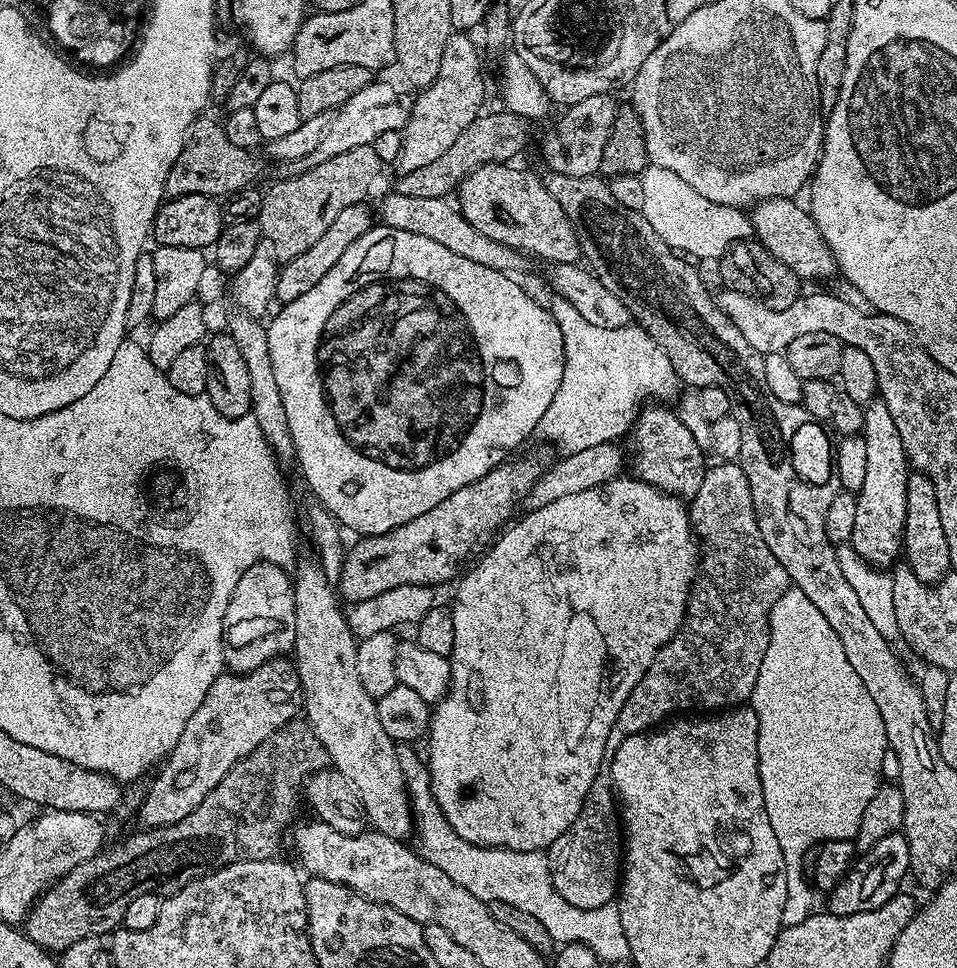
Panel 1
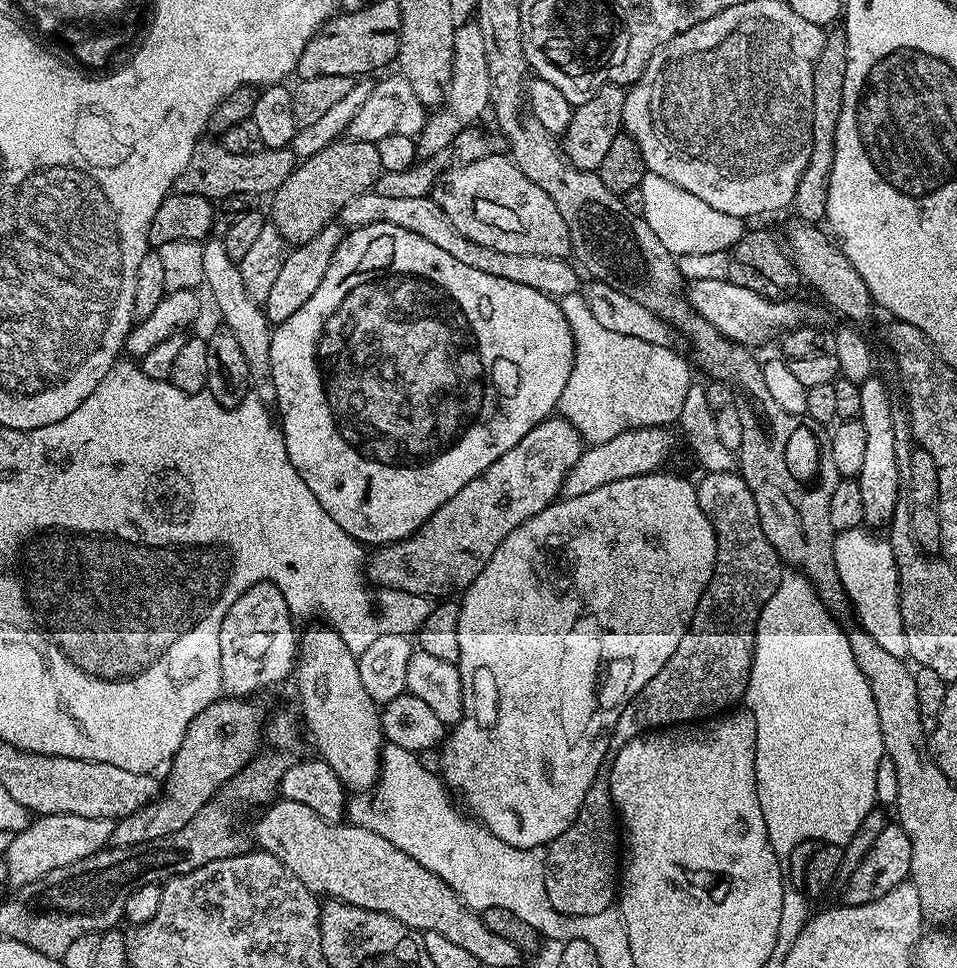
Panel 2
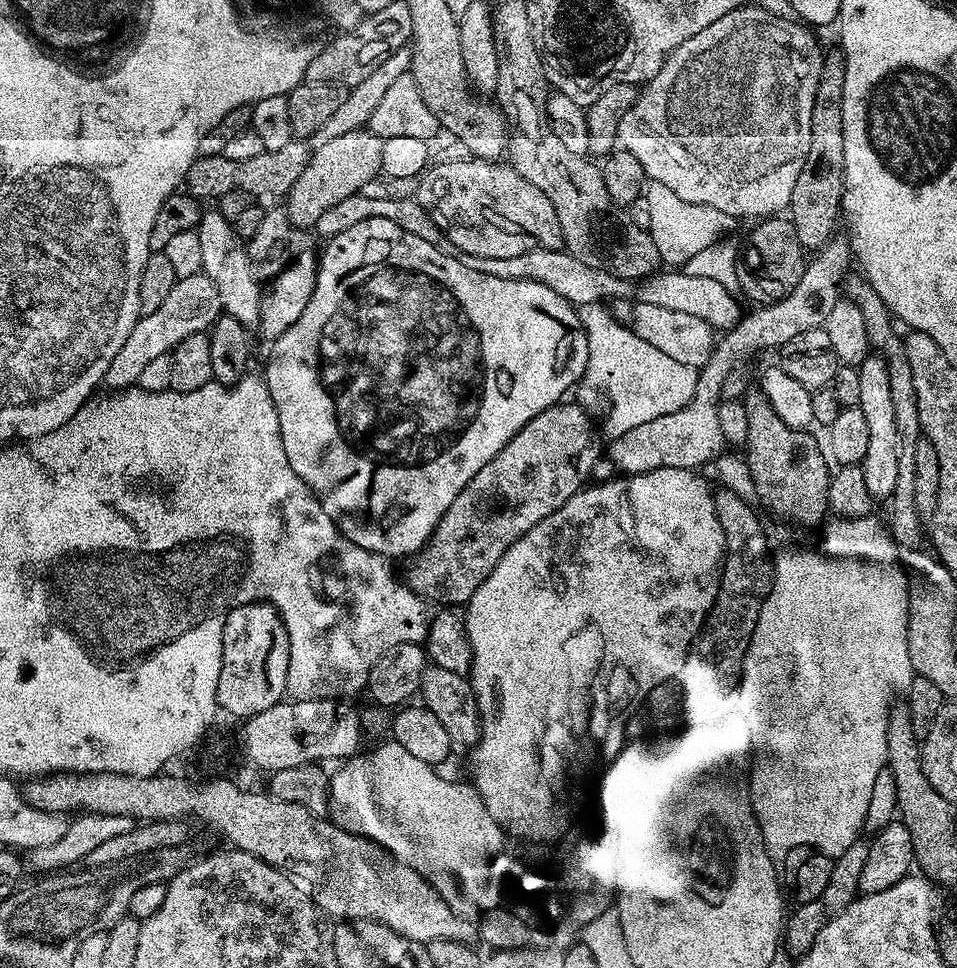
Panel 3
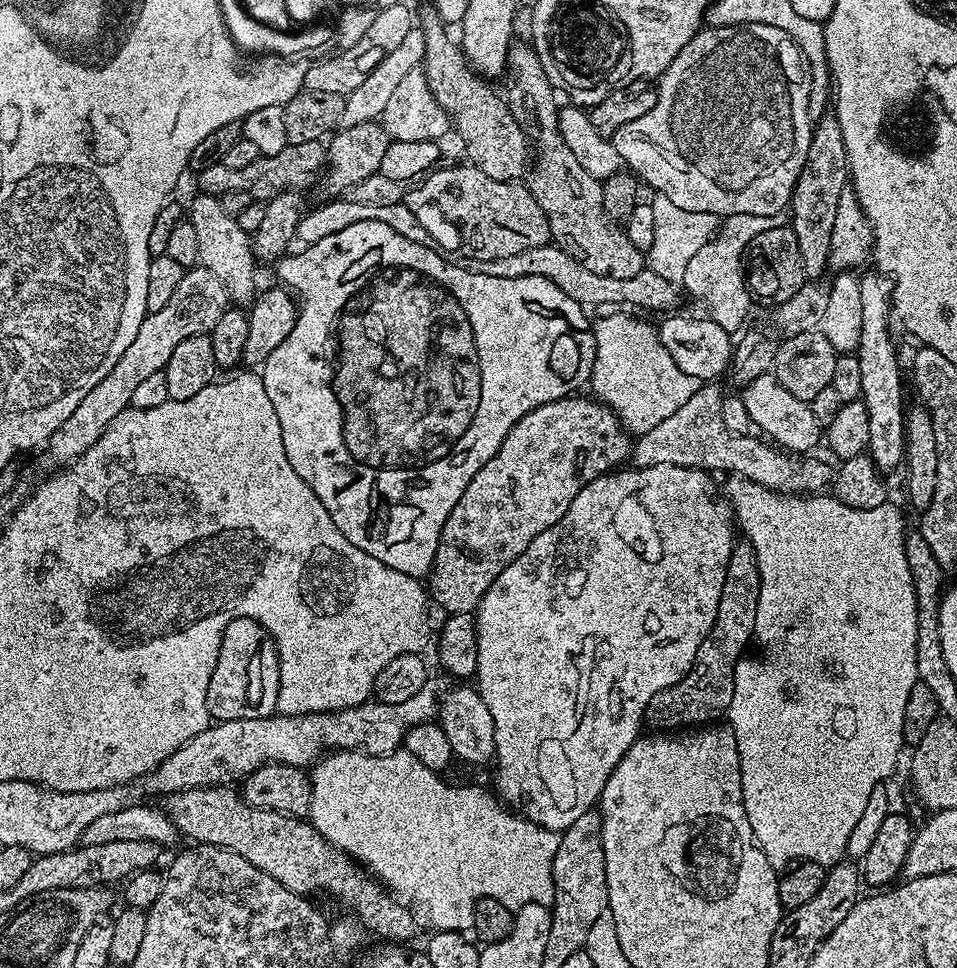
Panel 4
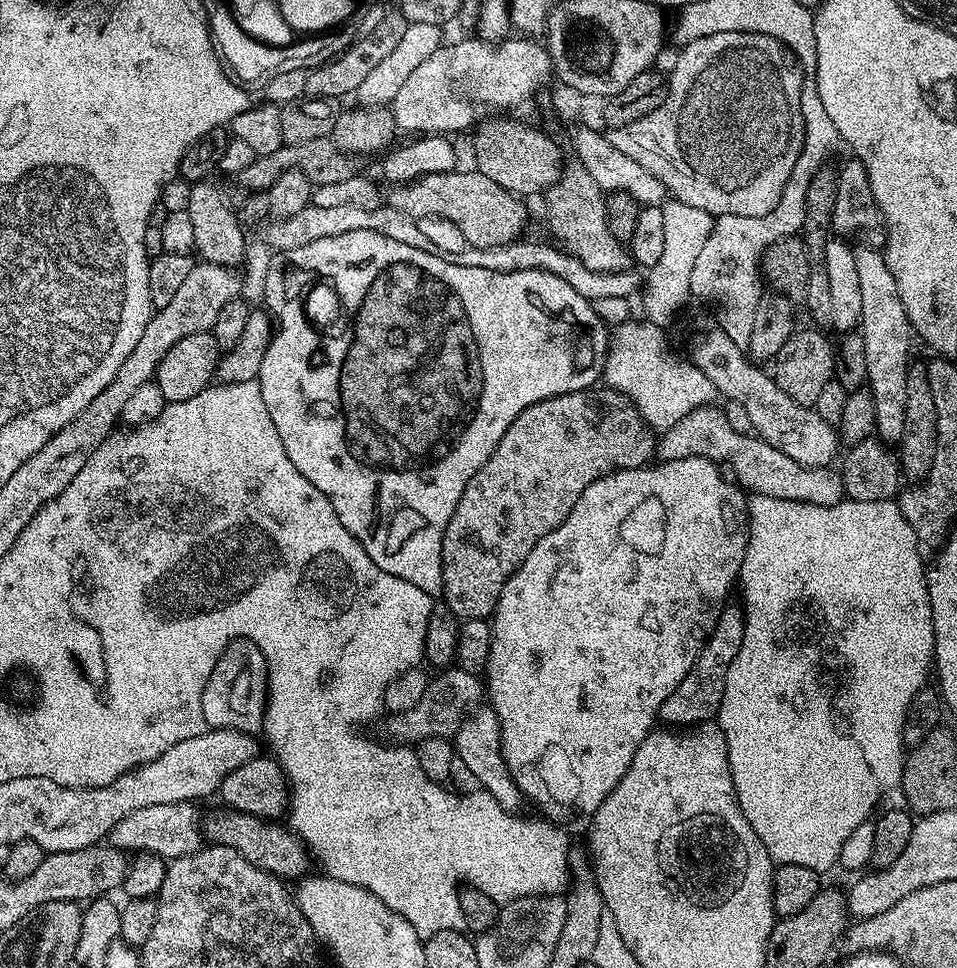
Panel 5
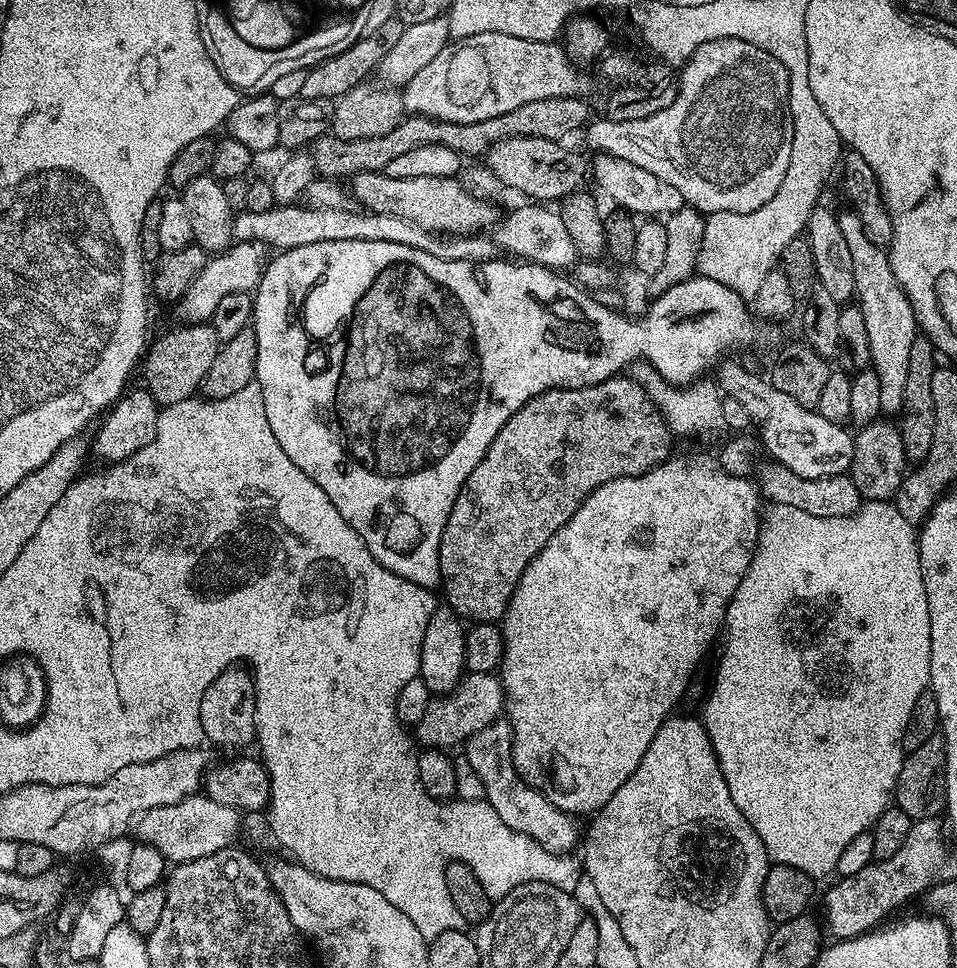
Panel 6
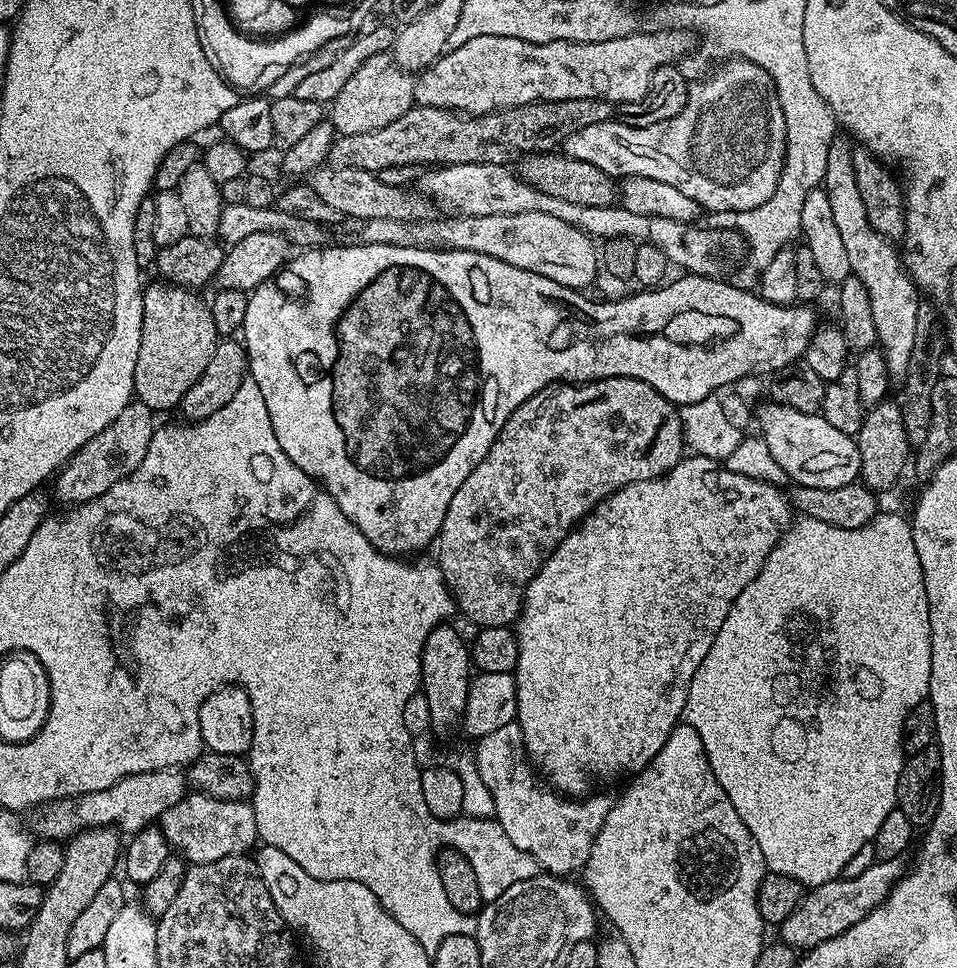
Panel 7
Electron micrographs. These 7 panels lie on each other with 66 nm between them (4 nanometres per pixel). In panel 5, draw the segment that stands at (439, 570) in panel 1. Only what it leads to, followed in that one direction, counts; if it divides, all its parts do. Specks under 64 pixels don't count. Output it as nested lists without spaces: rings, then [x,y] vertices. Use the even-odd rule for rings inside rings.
[[[596,386],[583,392],[571,392],[538,402],[514,422],[502,434],[494,454],[466,482],[454,514],[443,535],[442,554],[443,597],[458,621],[488,620],[496,611],[496,599],[502,586],[518,570],[518,566],[534,550],[534,546],[550,530],[562,526],[566,514],[582,498],[582,490],[598,478],[623,468],[643,468],[653,459],[657,437],[645,424],[638,410],[621,392],[607,386]]]

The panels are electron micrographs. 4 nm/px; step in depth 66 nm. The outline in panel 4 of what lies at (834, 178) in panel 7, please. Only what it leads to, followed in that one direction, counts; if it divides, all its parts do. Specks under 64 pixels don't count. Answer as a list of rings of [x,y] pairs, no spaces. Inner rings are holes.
[[[879,270],[860,276],[862,290],[862,338],[855,350],[862,373],[862,399],[866,414],[870,414],[870,442],[867,455],[871,456],[881,473],[888,474],[904,463],[904,423],[906,403],[902,392],[900,356],[888,329],[892,311],[892,282]]]

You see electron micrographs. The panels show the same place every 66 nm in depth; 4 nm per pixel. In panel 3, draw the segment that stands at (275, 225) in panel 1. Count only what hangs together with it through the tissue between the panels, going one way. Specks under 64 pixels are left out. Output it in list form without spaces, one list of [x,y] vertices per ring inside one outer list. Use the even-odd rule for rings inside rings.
[[[370,131],[342,134],[342,138],[319,145],[309,155],[306,170],[302,170],[301,177],[286,197],[286,211],[293,229],[315,229],[318,218],[322,218],[330,206],[338,206],[342,198],[360,194],[366,182],[381,173],[381,166],[382,140]]]

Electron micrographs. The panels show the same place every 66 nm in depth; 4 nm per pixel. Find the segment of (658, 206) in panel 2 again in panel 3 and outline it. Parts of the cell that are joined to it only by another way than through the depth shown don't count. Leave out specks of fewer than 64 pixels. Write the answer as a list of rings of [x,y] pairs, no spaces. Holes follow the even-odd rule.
[[[649,181],[645,187],[645,196],[650,211],[650,224],[647,231],[655,244],[655,249],[659,252],[661,261],[672,268],[683,267],[684,263],[698,254],[699,251],[706,250],[707,246],[719,243],[723,236],[727,235],[728,231],[736,224],[734,216],[725,214],[722,210],[716,210],[714,207],[698,206],[696,203],[684,202],[668,186],[663,186],[661,183]]]

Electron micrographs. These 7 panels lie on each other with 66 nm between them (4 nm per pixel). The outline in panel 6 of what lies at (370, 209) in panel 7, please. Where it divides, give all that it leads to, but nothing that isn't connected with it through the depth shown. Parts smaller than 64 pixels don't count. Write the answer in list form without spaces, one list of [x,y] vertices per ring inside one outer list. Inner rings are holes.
[[[360,172],[351,177],[351,199],[356,199],[361,209],[378,214],[406,218],[427,232],[437,234],[480,234],[491,229],[498,219],[493,205],[479,199],[451,176],[427,176],[426,178],[390,178],[385,172]]]

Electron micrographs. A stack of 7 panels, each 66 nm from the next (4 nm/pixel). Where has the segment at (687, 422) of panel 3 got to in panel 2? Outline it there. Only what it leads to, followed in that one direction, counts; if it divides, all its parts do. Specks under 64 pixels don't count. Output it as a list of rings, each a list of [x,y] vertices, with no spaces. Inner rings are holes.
[[[664,426],[654,428],[627,428],[615,438],[609,438],[601,444],[588,444],[583,454],[574,462],[574,466],[564,479],[562,489],[565,497],[578,494],[590,494],[590,490],[598,490],[598,486],[610,486],[610,482],[622,482],[622,478],[645,476],[648,472],[661,469],[664,459],[672,450],[676,440],[669,429]]]

